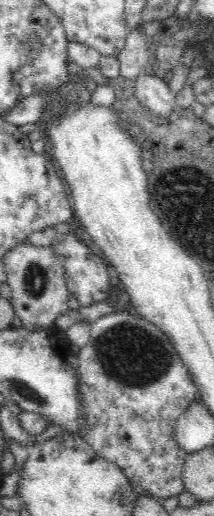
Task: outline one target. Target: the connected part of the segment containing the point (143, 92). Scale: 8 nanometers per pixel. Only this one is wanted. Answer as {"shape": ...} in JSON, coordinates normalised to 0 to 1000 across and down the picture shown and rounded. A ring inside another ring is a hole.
{"shape":[[[664,140],[626,157],[631,186],[701,219],[738,229],[785,229],[813,217],[827,203],[813,192],[818,180],[757,151]]]}

